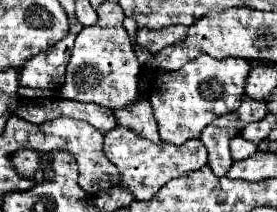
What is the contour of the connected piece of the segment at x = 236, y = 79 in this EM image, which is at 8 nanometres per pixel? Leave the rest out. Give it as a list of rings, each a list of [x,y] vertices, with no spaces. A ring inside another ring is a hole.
[[[199,54],[195,60],[187,62],[175,72],[161,72],[155,78],[149,94],[161,140],[179,146],[189,138],[199,138],[201,130],[217,116],[237,110],[245,94],[249,72],[251,62],[243,62],[243,58],[215,60],[209,54]]]

